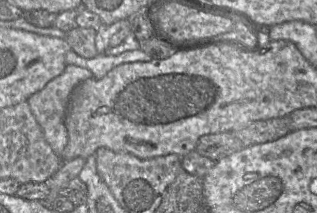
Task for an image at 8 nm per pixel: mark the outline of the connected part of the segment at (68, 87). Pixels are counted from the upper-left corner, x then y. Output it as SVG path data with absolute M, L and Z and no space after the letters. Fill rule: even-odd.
M67 65L61 75L27 100L45 140L59 157L68 143L65 117L71 95L82 82L93 77L93 73L86 68Z

